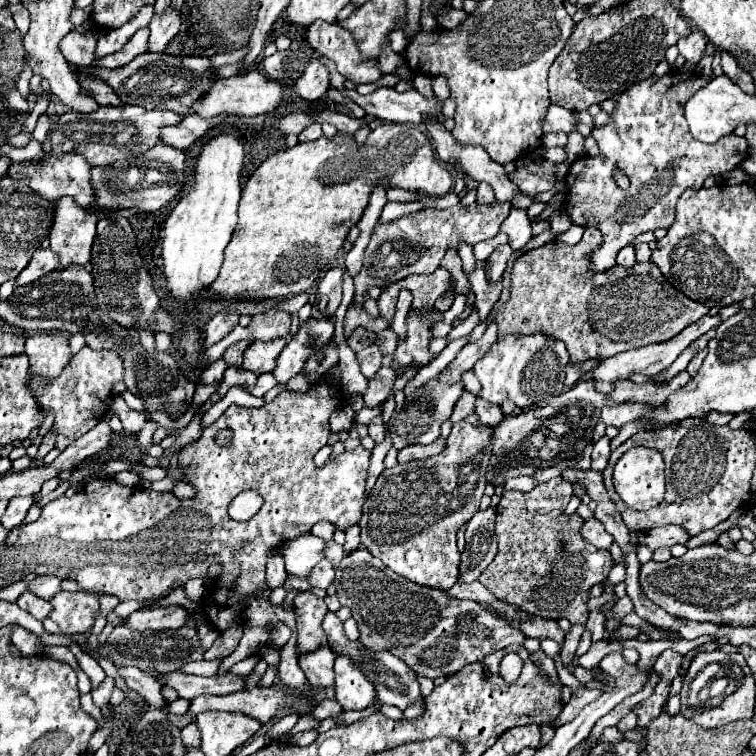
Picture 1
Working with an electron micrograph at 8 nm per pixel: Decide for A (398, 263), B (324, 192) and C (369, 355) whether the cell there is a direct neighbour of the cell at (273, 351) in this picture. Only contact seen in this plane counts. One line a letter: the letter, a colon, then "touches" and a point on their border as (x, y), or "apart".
A: apart
B: apart
C: apart

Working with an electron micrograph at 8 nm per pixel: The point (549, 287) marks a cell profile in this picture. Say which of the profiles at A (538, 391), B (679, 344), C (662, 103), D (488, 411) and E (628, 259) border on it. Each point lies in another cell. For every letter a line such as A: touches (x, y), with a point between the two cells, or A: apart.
A: touches (543, 334)
B: touches (654, 343)
C: touches (597, 249)
D: apart
E: touches (624, 266)

